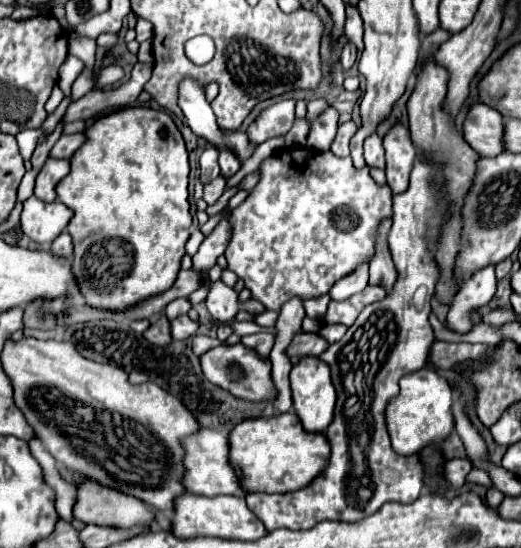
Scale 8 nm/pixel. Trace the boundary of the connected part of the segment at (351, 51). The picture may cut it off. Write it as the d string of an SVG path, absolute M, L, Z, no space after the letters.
M347 41L347 43L343 45L343 51L341 51L341 59L339 59L339 63L341 63L343 69L351 69L353 63L355 63L355 59L357 59L357 47L355 47L351 41Z

